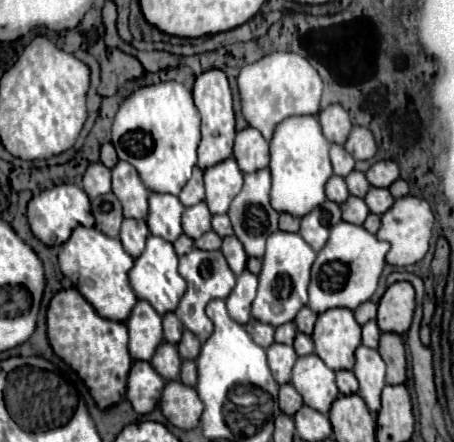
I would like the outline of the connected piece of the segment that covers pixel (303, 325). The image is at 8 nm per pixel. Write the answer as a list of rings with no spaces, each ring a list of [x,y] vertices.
[[[303,306],[295,318],[295,324],[299,328],[299,332],[303,334],[313,334],[313,326],[315,326],[315,320],[317,320],[317,314],[313,310],[309,310],[307,306]]]

